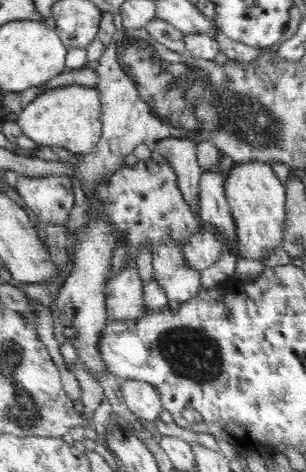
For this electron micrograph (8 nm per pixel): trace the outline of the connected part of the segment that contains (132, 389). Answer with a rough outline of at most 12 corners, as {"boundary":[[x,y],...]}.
{"boundary":[[121,379],[122,397],[145,424],[163,412],[161,397],[142,380]]}

